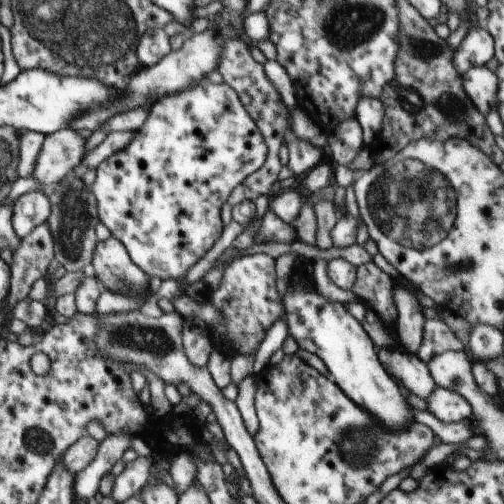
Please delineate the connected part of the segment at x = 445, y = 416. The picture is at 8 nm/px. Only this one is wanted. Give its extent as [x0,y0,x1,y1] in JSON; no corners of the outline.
[427,387,474,423]

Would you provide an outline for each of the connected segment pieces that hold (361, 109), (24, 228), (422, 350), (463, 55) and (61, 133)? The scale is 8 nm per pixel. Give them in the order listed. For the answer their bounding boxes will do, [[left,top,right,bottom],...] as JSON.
[[355,97,385,147],[12,191,51,239],[415,319,466,364],[453,26,495,76],[32,127,87,186]]

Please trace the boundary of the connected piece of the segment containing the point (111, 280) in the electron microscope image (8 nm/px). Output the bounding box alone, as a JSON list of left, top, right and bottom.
[91,236,155,302]

